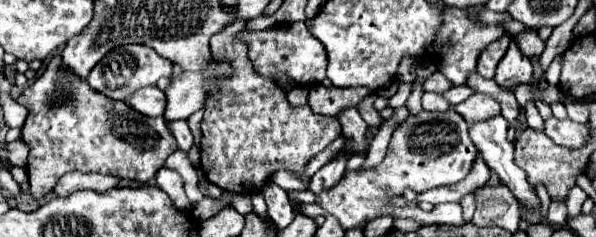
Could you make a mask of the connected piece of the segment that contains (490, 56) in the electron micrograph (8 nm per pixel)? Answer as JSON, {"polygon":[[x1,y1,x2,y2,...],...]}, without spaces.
{"polygon":[[510,36,500,38,498,42,492,42,484,52,482,58,478,58,478,74,482,78,494,78,494,70,498,66,498,62,502,60,502,56,506,54,506,48,510,44]]}

